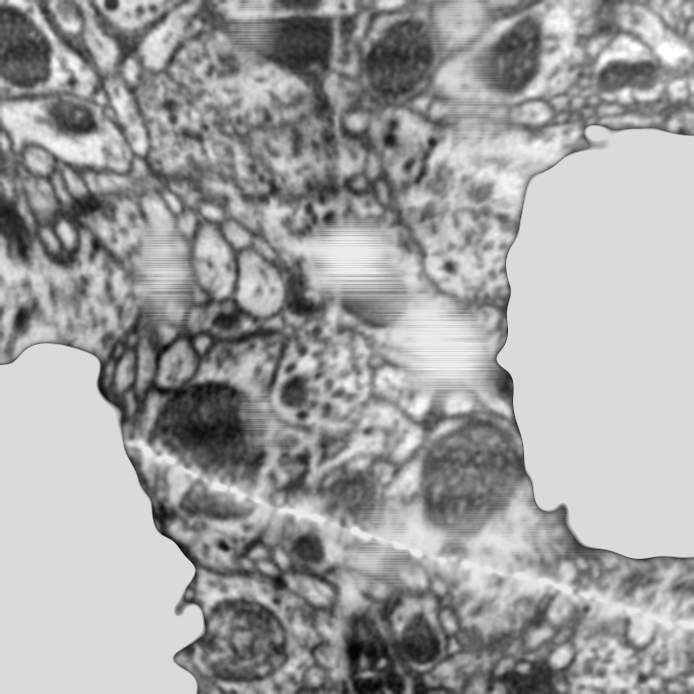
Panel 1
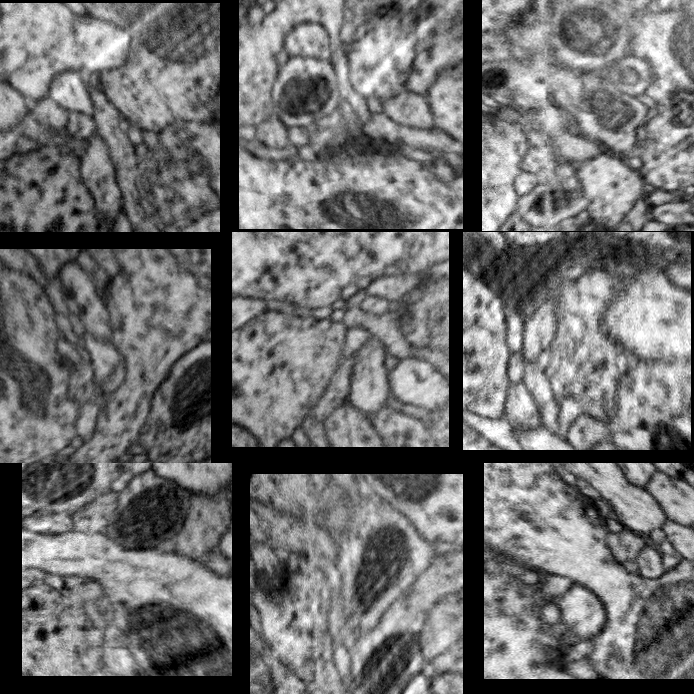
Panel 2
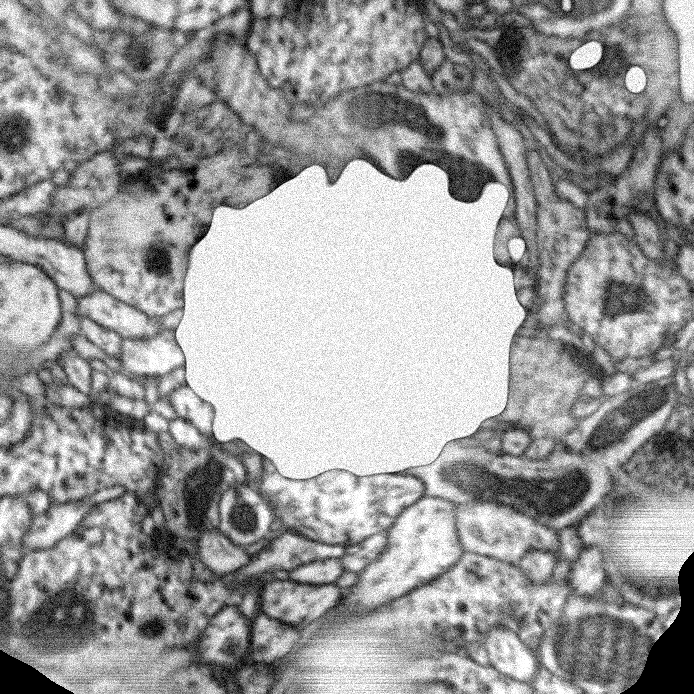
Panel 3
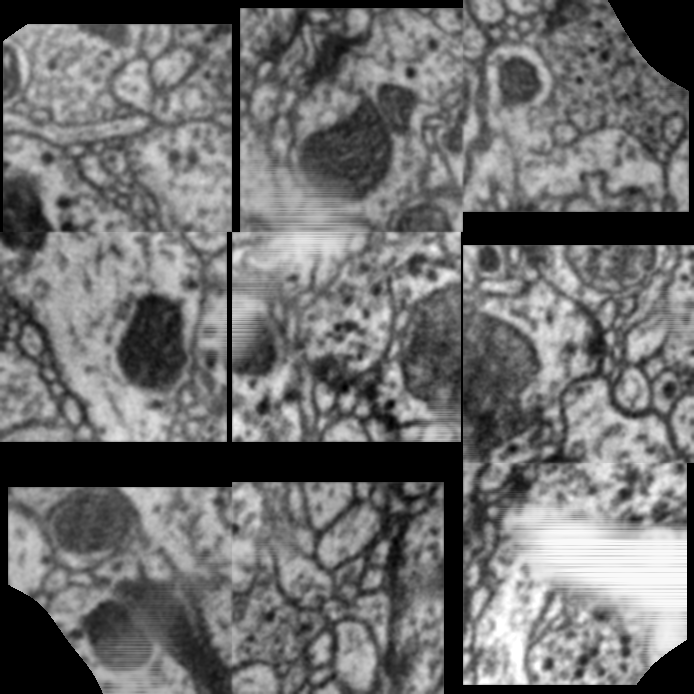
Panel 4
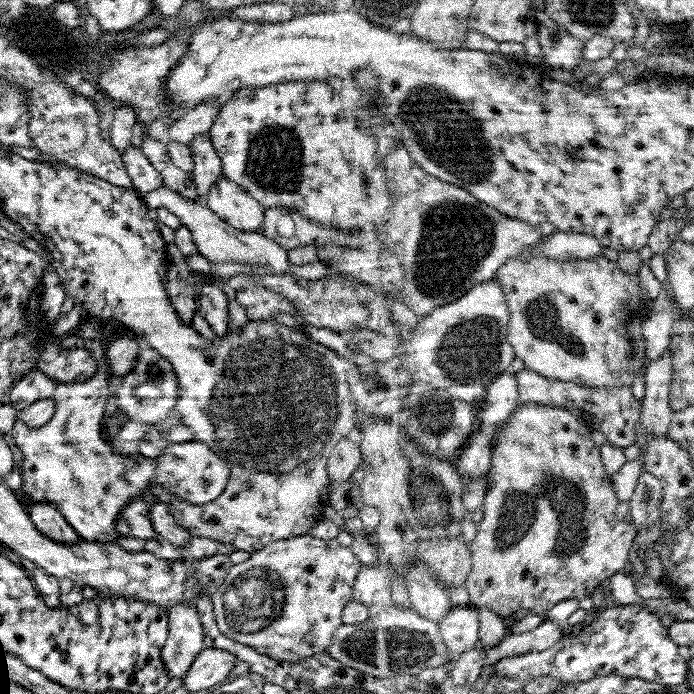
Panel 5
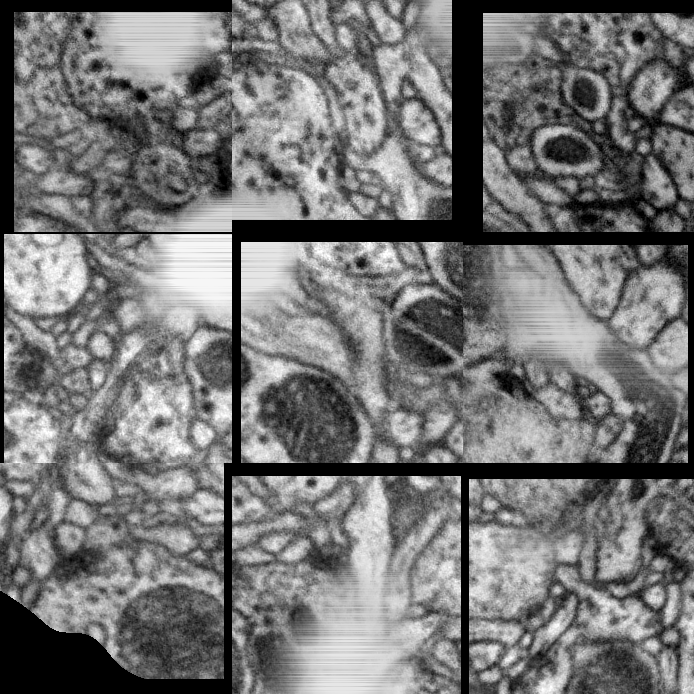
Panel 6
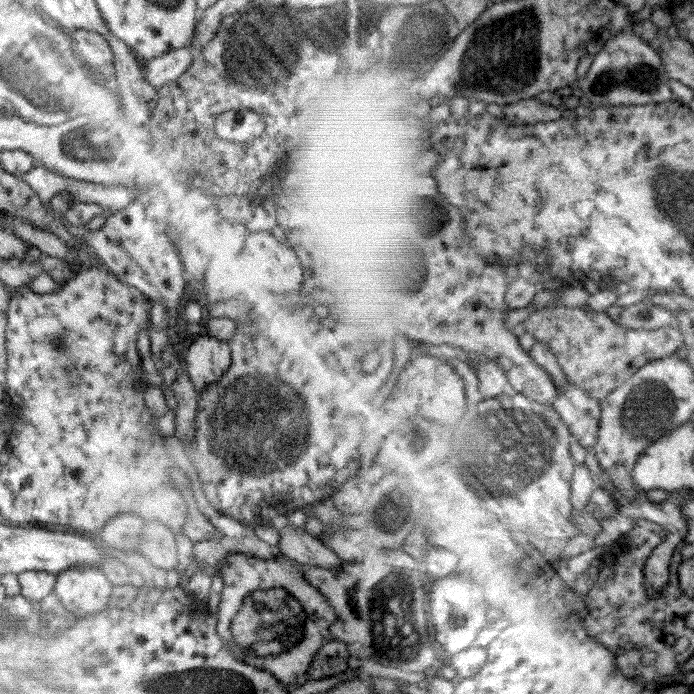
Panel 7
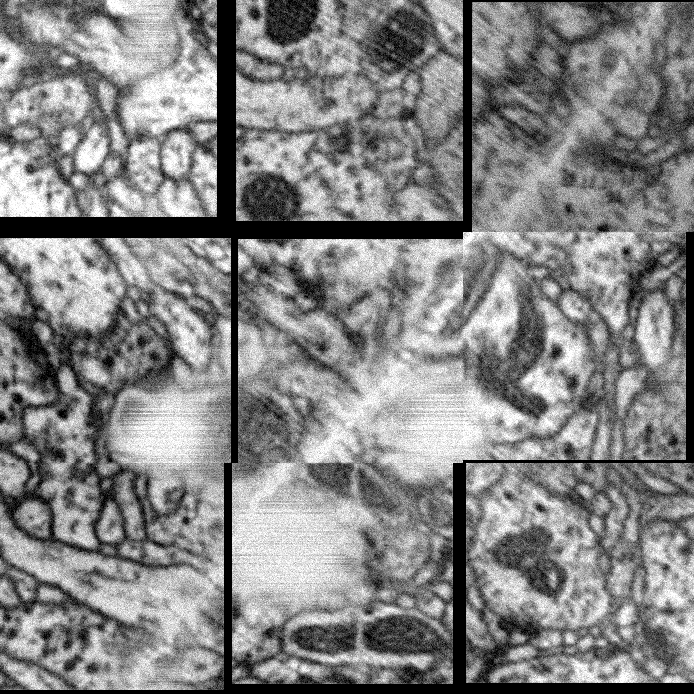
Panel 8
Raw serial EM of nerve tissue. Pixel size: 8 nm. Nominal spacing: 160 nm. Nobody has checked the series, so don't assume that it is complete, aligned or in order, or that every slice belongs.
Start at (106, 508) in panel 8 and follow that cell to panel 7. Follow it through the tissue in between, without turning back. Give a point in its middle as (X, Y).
(124, 532)

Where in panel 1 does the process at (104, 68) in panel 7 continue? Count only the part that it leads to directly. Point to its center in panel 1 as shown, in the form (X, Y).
(67, 20)

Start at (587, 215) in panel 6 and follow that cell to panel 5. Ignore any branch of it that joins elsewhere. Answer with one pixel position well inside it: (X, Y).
(286, 409)

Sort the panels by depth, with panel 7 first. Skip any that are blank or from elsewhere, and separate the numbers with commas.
7, 1, 4, 2, 5, 8, 3, 6

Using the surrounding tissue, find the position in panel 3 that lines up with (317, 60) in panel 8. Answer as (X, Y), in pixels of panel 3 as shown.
(78, 132)

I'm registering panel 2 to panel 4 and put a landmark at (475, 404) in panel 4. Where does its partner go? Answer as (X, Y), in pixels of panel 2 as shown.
(687, 634)

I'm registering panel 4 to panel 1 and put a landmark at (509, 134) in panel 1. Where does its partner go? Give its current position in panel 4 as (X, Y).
(61, 345)

